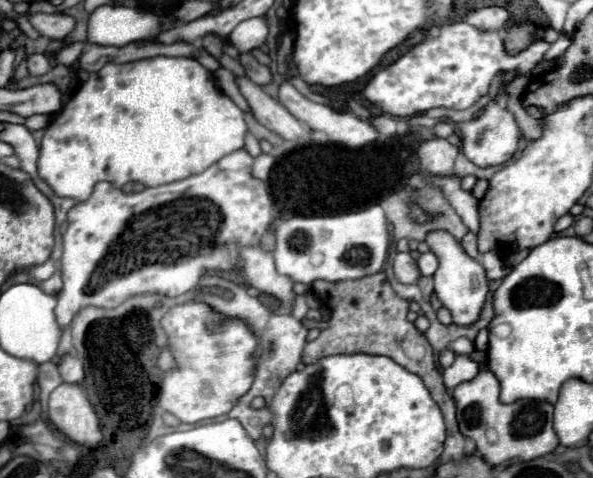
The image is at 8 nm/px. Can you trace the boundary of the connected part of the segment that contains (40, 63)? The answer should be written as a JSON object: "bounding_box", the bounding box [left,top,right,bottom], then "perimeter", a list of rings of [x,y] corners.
{"bounding_box":[26,54,52,76],"perimeter":[[[32,54],[26,58],[28,62],[28,72],[32,76],[44,76],[52,68],[52,60],[48,54]]]}

